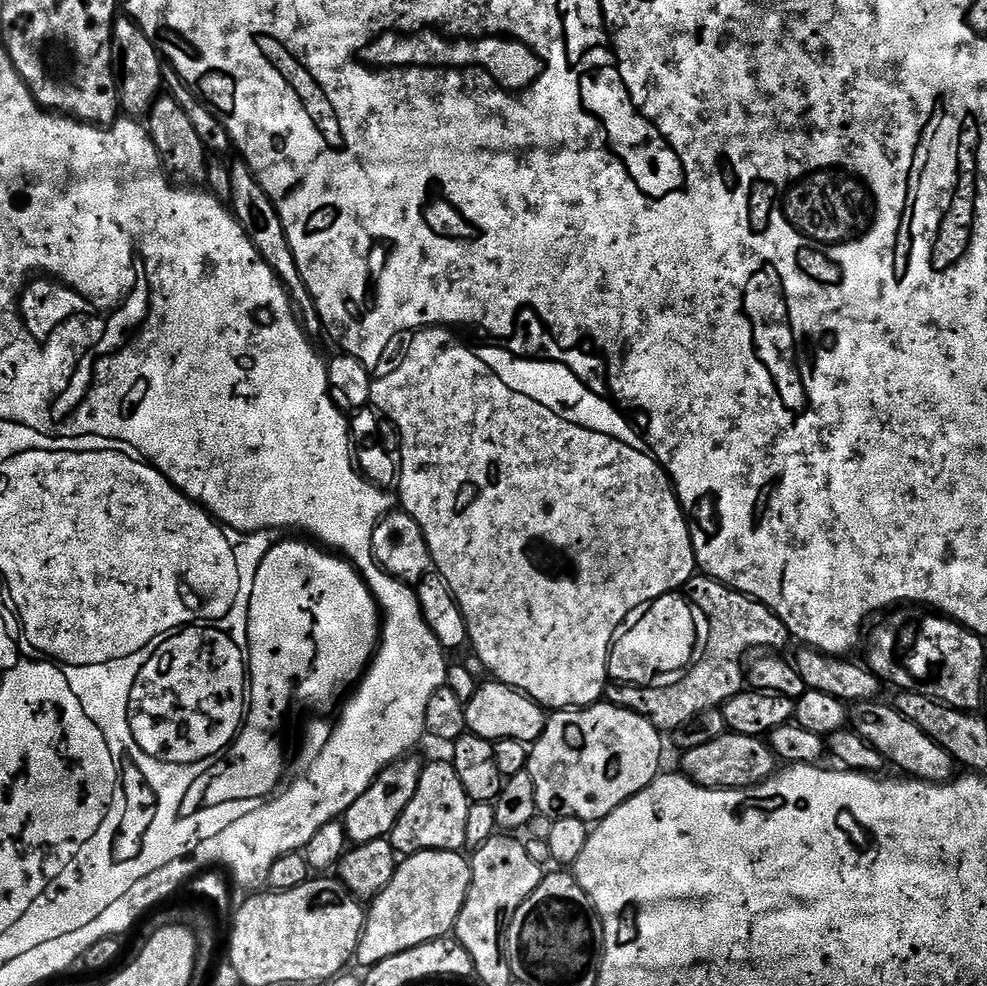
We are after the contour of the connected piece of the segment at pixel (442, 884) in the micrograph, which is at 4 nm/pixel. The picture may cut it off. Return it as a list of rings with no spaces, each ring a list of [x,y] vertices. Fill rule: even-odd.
[[[415,852],[397,863],[394,878],[366,908],[364,932],[355,959],[367,970],[394,954],[431,940],[445,939],[455,929],[472,881],[472,865],[460,852]]]

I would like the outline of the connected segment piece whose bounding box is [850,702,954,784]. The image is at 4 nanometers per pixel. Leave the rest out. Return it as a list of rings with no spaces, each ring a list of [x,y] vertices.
[[[861,702],[851,705],[850,727],[870,746],[874,746],[889,765],[897,764],[901,773],[917,780],[928,780],[932,784],[942,784],[953,779],[954,761],[952,756],[934,738],[930,738],[915,724],[910,722],[891,703]]]

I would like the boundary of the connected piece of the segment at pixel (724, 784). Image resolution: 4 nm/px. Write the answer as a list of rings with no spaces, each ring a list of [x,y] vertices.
[[[730,731],[714,738],[714,742],[706,742],[706,746],[694,746],[694,750],[683,753],[682,759],[683,775],[703,788],[752,788],[778,771],[776,755],[767,739]]]

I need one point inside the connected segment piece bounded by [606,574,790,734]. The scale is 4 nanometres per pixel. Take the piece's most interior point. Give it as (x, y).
(728, 624)

